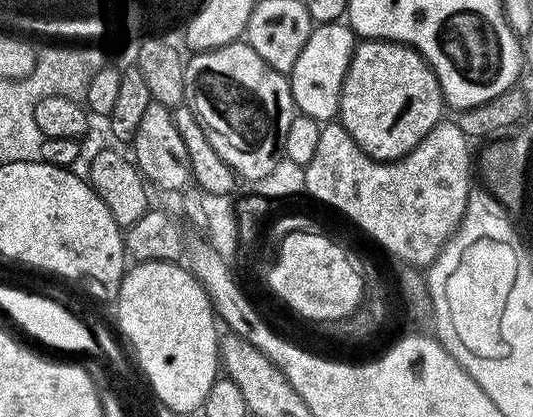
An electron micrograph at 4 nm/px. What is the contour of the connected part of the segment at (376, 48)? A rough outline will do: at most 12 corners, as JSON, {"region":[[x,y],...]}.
{"region":[[356,44],[337,121],[398,161],[444,120],[412,45]]}

